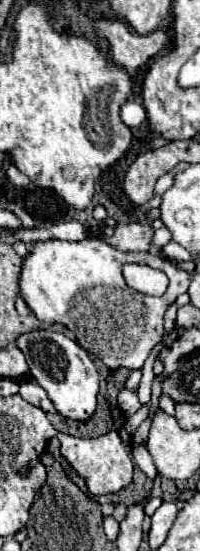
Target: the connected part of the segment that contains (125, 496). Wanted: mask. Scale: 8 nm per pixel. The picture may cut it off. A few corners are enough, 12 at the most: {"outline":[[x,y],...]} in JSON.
{"outline":[[135,466],[123,491],[90,496],[101,505],[129,507],[149,499],[153,481]]}

